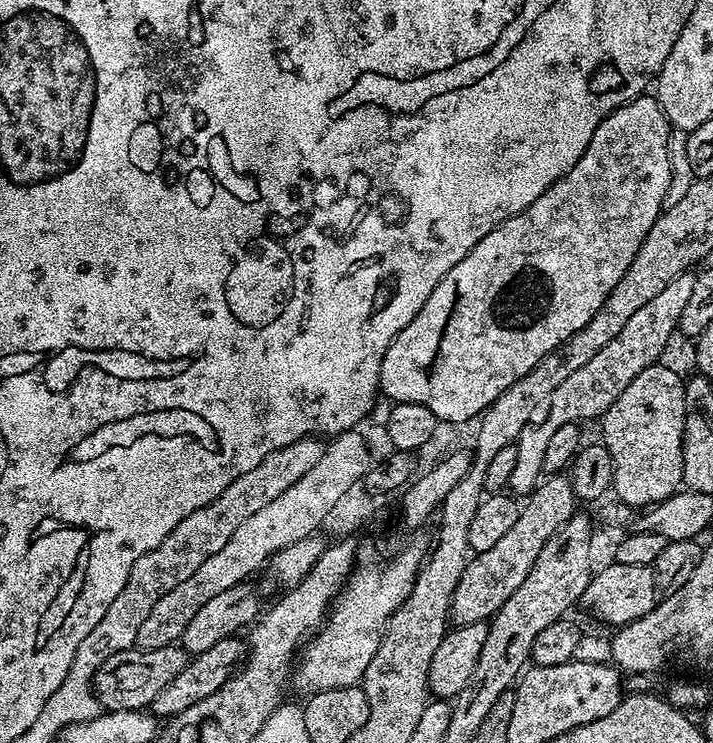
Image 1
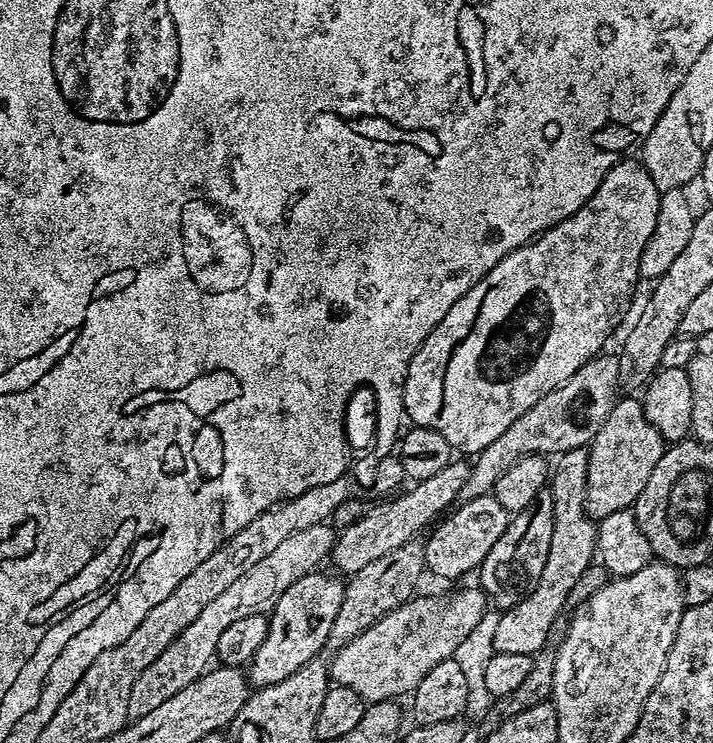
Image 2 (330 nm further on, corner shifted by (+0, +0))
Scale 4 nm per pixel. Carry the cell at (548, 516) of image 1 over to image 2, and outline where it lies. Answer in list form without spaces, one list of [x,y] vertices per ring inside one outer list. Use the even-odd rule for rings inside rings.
[[[617,399],[606,414],[606,422],[588,445],[588,473],[586,474],[586,504],[588,515],[599,518],[614,514],[614,510],[629,510],[635,505],[638,494],[650,482],[658,458],[662,458],[666,442],[662,434],[649,422],[639,399]]]

